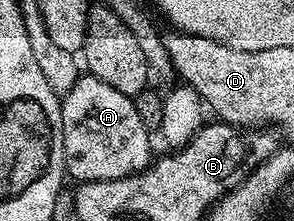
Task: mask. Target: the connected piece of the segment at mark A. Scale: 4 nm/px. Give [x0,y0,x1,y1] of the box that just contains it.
[61,73,152,181]

